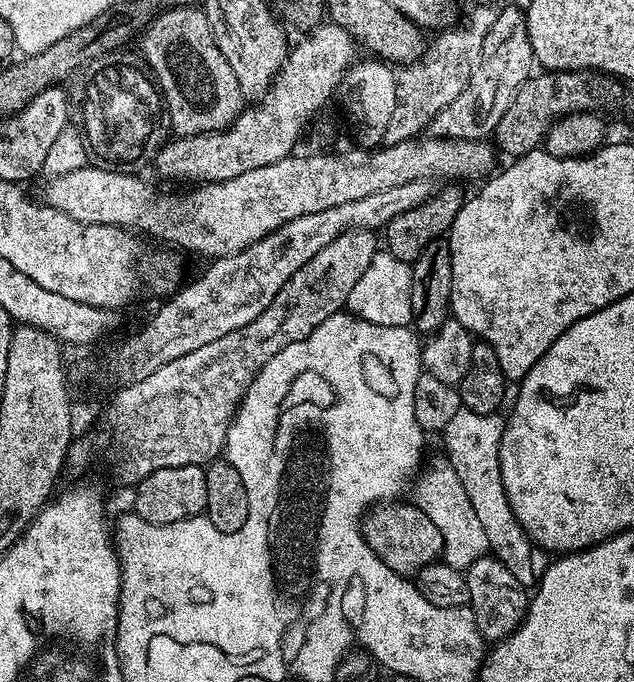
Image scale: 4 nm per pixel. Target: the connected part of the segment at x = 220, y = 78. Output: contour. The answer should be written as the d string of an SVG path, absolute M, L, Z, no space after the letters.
M195 6L172 8L150 24L143 33L143 55L157 74L163 73L164 60L168 60L168 68L172 71L172 85L163 89L164 99L170 113L170 128L177 137L200 136L204 132L223 132L237 119L238 110L246 104L244 91L240 88L240 77L236 75L233 61L220 49L216 36L212 33L212 24L204 12Z

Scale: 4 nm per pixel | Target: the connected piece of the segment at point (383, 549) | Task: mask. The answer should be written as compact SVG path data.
M384 499L365 511L360 524L360 533L374 554L398 574L405 576L417 573L421 568L438 558L439 531L434 522L414 502Z

